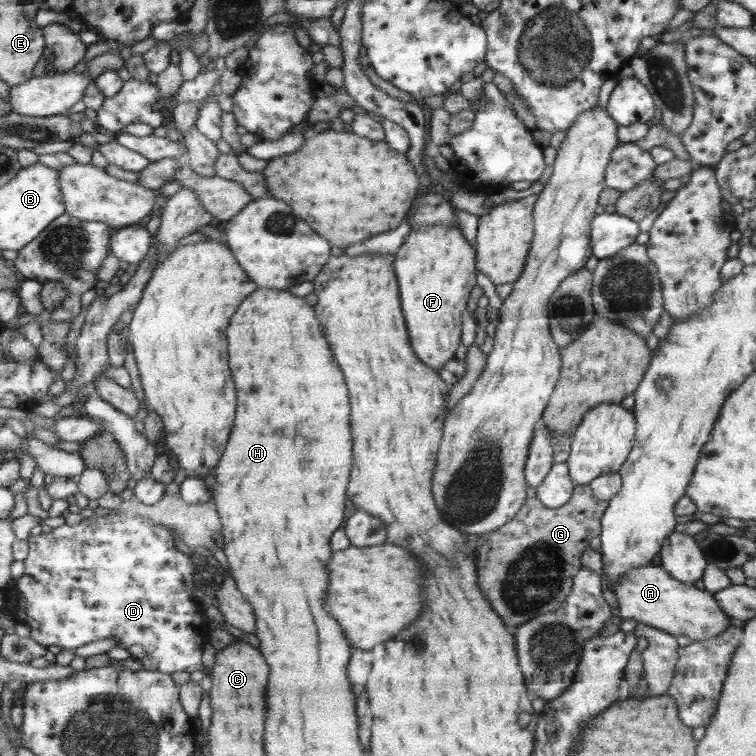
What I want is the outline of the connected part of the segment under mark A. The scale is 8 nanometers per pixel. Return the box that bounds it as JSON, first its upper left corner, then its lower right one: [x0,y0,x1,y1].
[613,564,730,642]

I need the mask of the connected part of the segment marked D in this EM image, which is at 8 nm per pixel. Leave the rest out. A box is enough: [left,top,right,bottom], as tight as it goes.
[7,510,208,675]

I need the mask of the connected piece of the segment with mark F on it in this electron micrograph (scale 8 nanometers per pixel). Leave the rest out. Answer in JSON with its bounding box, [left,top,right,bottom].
[394,225,476,373]

